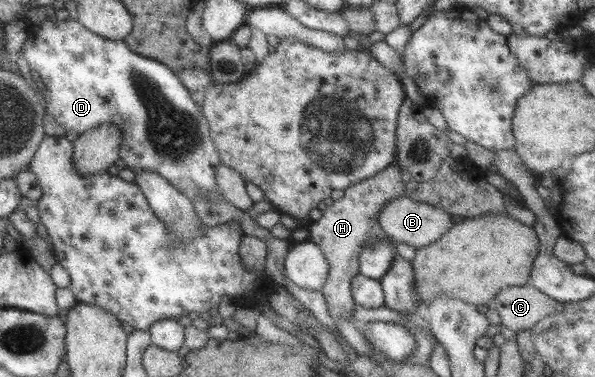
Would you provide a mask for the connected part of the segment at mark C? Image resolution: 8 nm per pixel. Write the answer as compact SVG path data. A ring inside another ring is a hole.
M523 285L503 287L490 306L498 312L502 326L517 332L532 328L541 318L562 310L564 303L558 303L530 285Z

